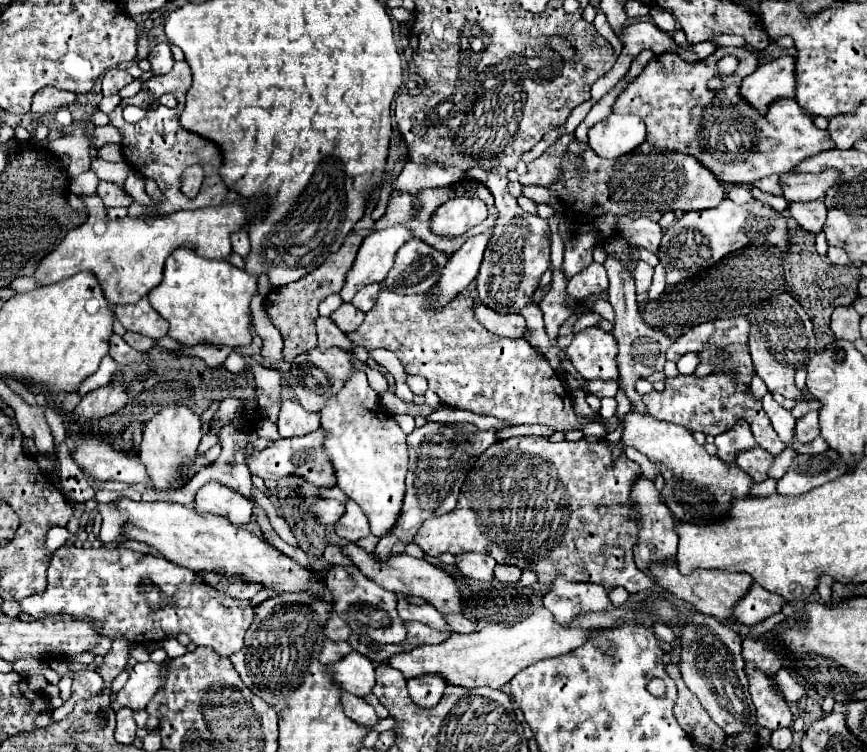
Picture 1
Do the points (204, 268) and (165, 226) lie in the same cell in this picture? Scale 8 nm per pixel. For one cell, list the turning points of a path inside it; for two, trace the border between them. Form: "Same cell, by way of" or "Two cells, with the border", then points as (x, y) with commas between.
Two cells, with the border (146, 298), (148, 291), (151, 291), (162, 282), (166, 259), (178, 247), (192, 244), (195, 246), (198, 255), (208, 259), (228, 260)

